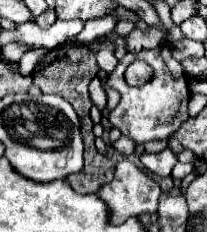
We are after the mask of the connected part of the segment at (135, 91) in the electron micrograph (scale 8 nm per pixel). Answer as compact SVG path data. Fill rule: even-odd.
M160 46L154 50L144 50L138 54L128 52L116 66L116 70L108 76L108 86L118 90L122 94L120 104L110 112L110 122L112 126L120 128L122 134L134 138L138 144L144 144L148 140L160 140L160 138L170 138L182 122L188 120L188 100L190 100L190 90L188 90L188 80L182 72L182 66L178 60L172 58L168 46ZM134 60L144 60L154 68L154 78L140 86L132 88L124 80L124 70L128 62Z

